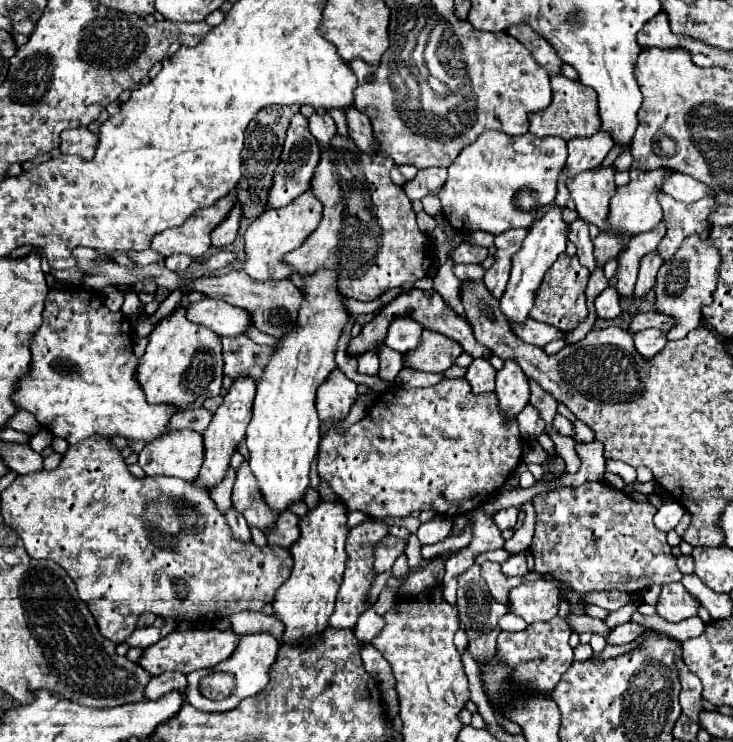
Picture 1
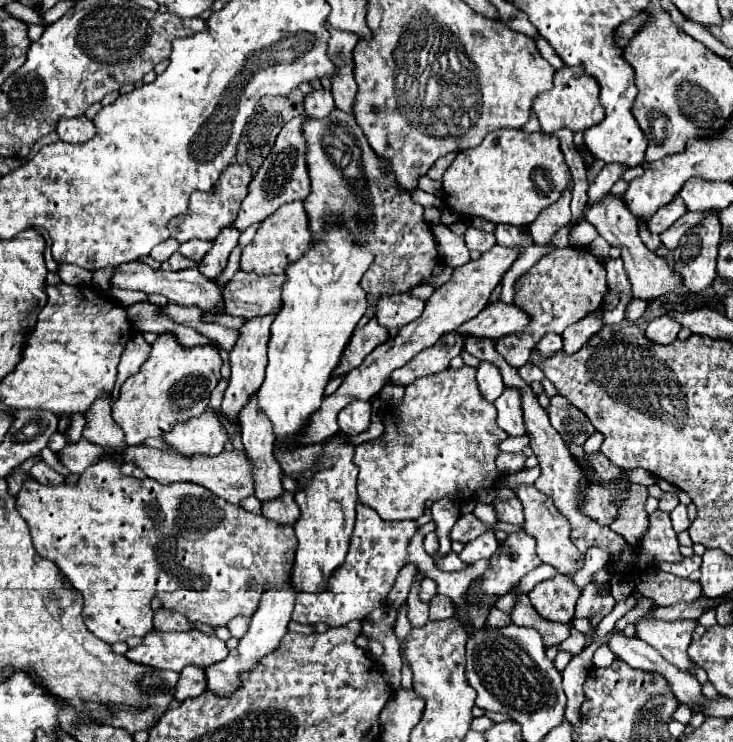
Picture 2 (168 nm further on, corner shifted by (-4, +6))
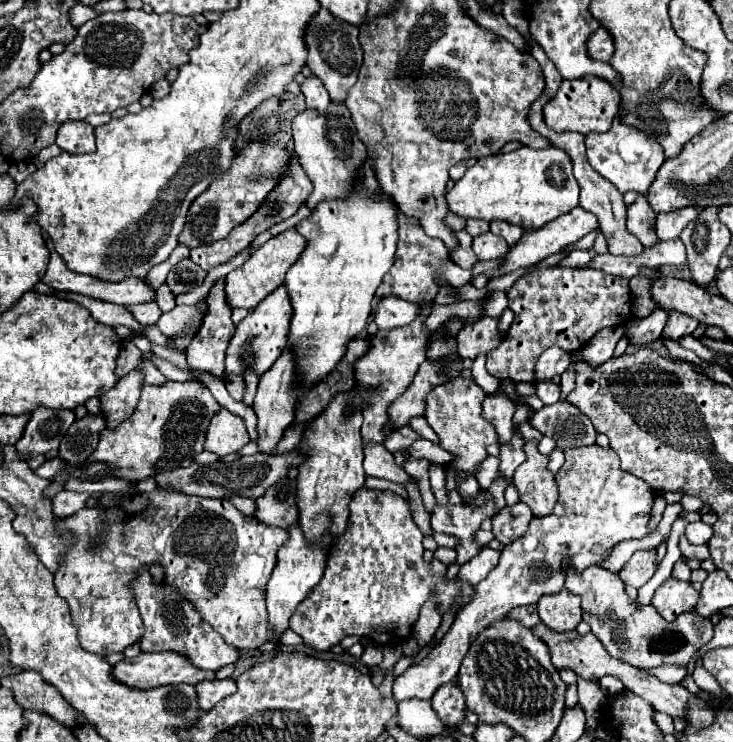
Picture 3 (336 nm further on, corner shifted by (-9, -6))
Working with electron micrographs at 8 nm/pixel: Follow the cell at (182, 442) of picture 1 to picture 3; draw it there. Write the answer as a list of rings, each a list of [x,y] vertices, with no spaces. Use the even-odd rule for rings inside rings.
[[[221,408],[221,412],[215,414],[209,424],[205,450],[215,452],[217,456],[227,456],[239,452],[239,448],[243,448],[247,442],[249,434],[245,430],[243,418]]]

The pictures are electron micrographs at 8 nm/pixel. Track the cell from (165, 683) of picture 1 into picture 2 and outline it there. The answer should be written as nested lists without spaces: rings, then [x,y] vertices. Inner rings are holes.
[[[186,666],[180,672],[180,680],[176,684],[176,692],[174,698],[178,702],[186,700],[186,698],[196,698],[206,690],[206,676],[204,670],[198,666]]]

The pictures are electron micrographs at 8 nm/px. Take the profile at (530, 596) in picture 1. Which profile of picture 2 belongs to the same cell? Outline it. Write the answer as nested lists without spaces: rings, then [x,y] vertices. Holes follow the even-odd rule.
[[[558,574],[534,586],[528,592],[534,610],[554,622],[570,622],[574,618],[574,606],[580,598],[580,588],[566,576]]]

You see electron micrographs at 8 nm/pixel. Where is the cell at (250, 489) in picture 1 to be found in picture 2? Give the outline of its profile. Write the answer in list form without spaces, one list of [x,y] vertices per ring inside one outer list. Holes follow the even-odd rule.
[[[256,394],[252,396],[252,400],[242,408],[240,416],[240,430],[242,430],[242,444],[244,444],[244,452],[248,456],[248,460],[252,462],[252,480],[254,480],[254,496],[260,500],[260,502],[266,502],[266,500],[276,500],[278,496],[282,496],[284,488],[282,488],[282,468],[280,464],[276,462],[272,450],[274,450],[274,436],[272,436],[272,426],[270,426],[270,420],[266,420],[266,416],[262,416],[258,412],[258,406],[256,406]]]

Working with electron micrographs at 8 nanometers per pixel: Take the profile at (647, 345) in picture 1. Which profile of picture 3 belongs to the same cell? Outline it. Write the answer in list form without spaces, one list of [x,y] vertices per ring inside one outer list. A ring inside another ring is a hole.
[[[669,312],[669,320],[665,324],[663,336],[677,342],[679,338],[689,336],[697,326],[699,326],[699,322],[691,316],[683,316],[683,312]]]

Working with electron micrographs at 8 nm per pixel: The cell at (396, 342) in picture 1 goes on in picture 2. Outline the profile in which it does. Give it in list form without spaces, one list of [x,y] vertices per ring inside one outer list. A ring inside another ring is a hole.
[[[408,294],[382,296],[376,302],[376,318],[388,330],[402,328],[404,324],[414,322],[422,314],[422,310],[424,310],[424,302]]]

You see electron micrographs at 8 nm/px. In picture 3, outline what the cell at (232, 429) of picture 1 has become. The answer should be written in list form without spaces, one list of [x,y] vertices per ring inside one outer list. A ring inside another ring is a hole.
[[[281,284],[255,310],[251,310],[247,318],[243,318],[237,324],[237,332],[231,338],[229,348],[227,348],[227,360],[225,360],[227,374],[243,374],[245,352],[255,354],[253,366],[255,366],[257,374],[267,372],[273,366],[273,362],[281,356],[283,348],[287,346],[287,324],[291,324],[291,300],[287,300],[287,288],[285,288],[285,284]]]

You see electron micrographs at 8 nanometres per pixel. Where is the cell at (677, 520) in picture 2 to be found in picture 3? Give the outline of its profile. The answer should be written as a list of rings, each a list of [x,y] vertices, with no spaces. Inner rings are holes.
[[[691,522],[685,530],[689,542],[693,542],[693,544],[705,544],[707,540],[711,540],[711,532],[713,532],[713,526],[709,526],[705,522]]]

